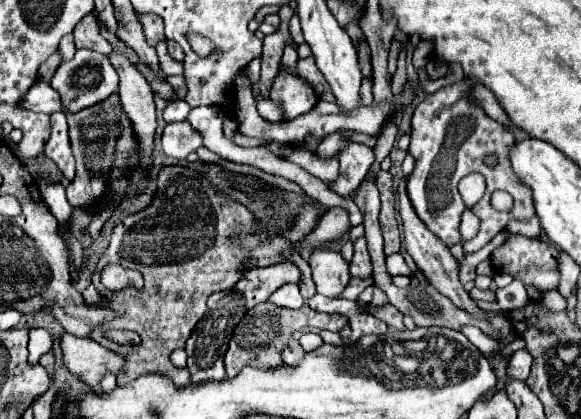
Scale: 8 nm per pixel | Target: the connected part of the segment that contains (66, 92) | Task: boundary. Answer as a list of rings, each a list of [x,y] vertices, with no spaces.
[[[78,49],[72,61],[64,61],[58,71],[54,73],[50,85],[60,93],[62,103],[64,103],[64,111],[80,111],[86,109],[90,105],[96,105],[100,101],[104,101],[106,97],[110,97],[112,93],[116,93],[118,89],[118,73],[112,67],[110,59],[104,57],[102,53],[90,51],[90,49]]]

